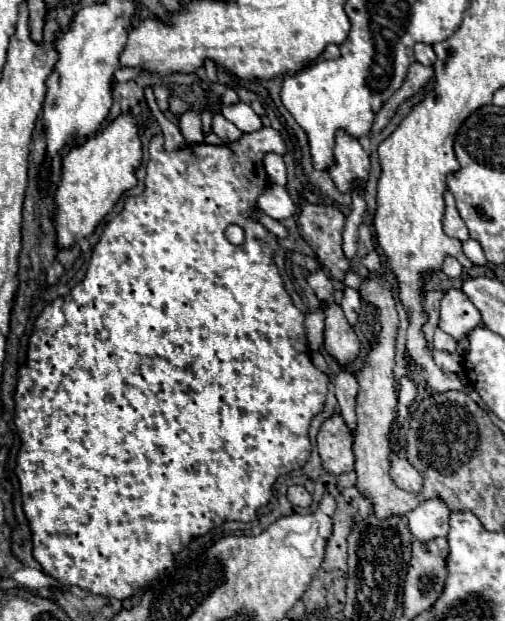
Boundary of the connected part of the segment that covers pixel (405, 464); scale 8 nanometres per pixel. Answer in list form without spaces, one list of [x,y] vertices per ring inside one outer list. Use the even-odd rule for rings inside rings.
[[[394,458],[392,460],[390,478],[396,482],[398,488],[408,490],[408,492],[420,492],[420,488],[422,488],[420,472],[406,458]]]

